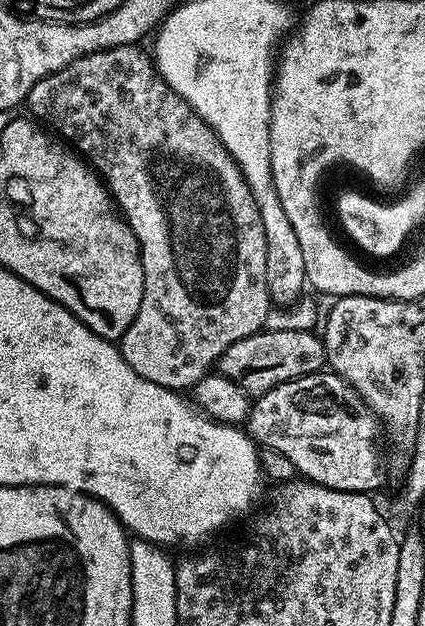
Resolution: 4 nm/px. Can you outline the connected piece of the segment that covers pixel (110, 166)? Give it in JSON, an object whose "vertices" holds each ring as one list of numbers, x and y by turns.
{"vertices":[[137,44,120,46,77,58,59,72,39,80,39,84,31,88,27,107,29,106,30,110,28,113,38,123,52,128,66,143,72,144,84,155,89,165,103,179,109,193,113,196,114,203,119,207,120,213,137,238,143,264,143,304,139,304,139,312,135,312,135,320,131,320,127,332,119,340,123,360,127,360,127,364,131,364,131,368,135,368,135,372,139,372,143,380,151,380,151,384,159,384,168,390,185,392,196,382,203,380,203,376,216,367,223,352,227,352,227,348,231,348,235,340,243,340,247,336,256,334,268,323,265,321,269,318,271,299,267,284,267,236,263,232,263,220,259,216,257,201,253,199,251,188,245,183,245,177,238,168,237,162,226,152,224,144,217,139,217,133,161,79,152,57,146,51,144,54,141,48]]}

